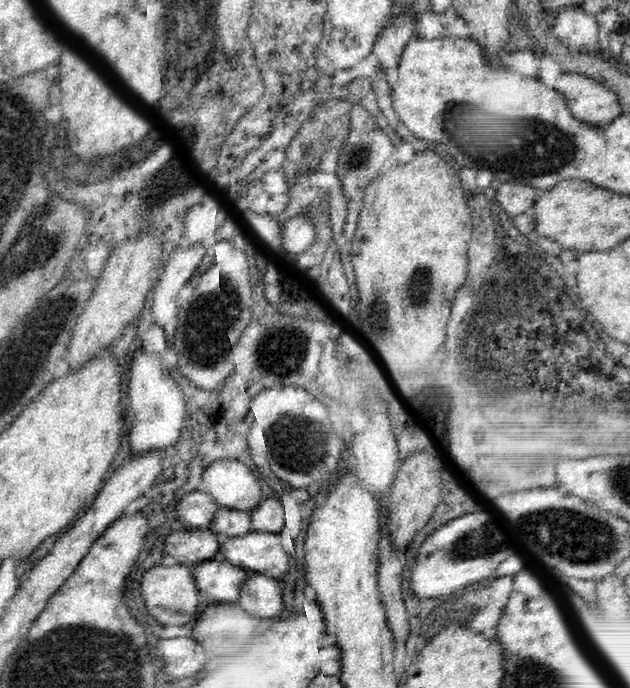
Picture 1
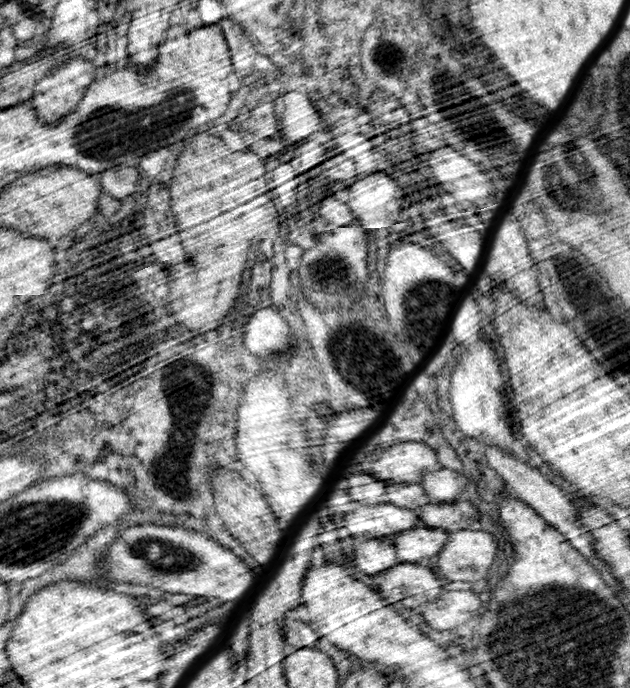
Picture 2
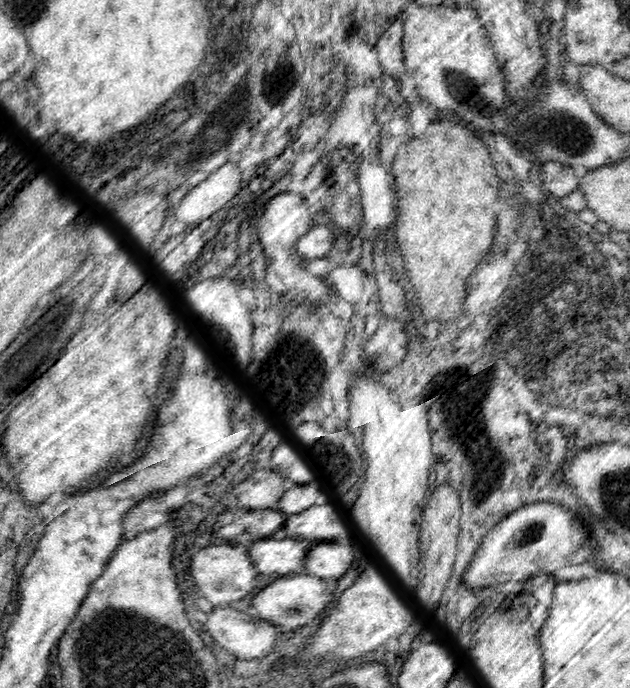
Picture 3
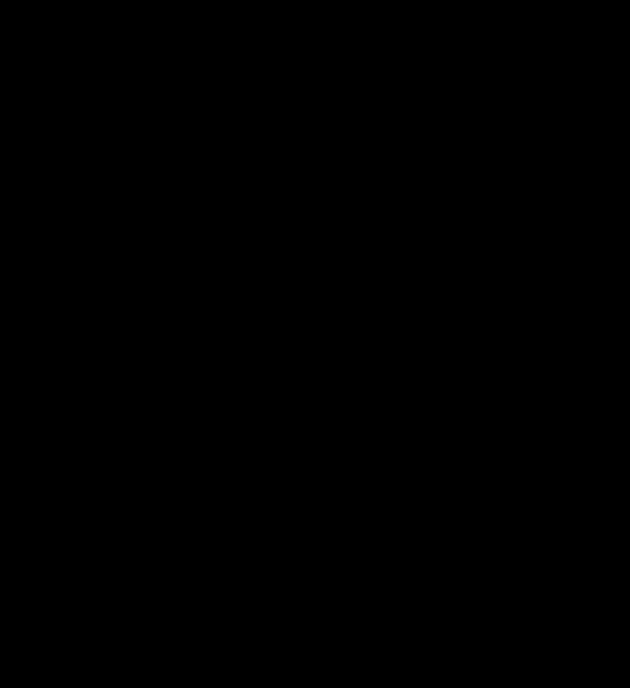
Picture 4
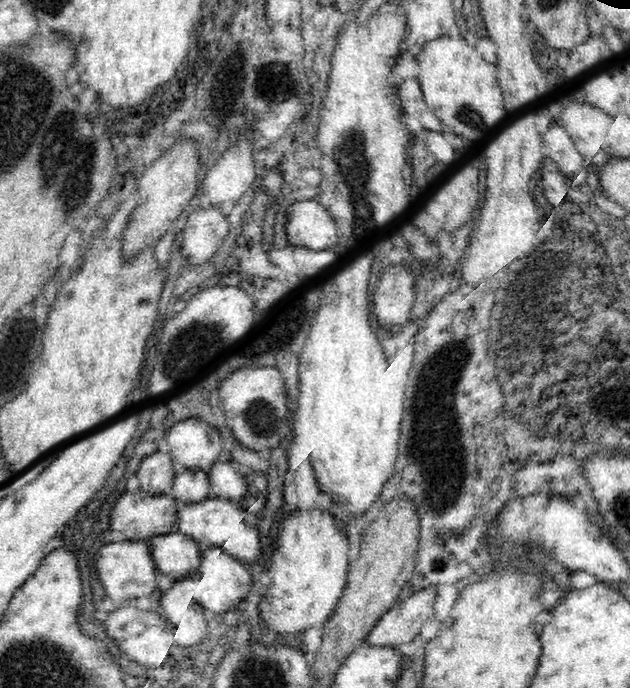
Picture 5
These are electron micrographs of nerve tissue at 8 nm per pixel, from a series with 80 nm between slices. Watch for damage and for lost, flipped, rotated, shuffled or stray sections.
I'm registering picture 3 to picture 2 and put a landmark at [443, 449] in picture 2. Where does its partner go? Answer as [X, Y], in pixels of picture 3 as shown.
[266, 448]

